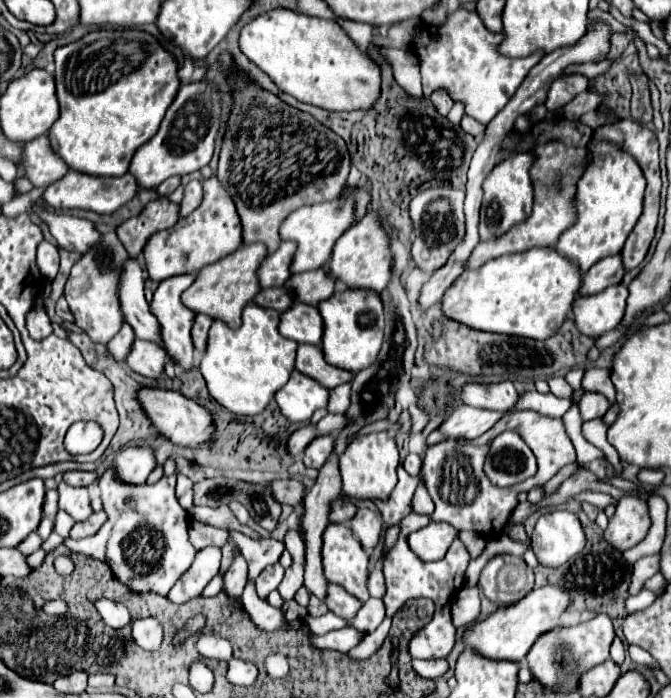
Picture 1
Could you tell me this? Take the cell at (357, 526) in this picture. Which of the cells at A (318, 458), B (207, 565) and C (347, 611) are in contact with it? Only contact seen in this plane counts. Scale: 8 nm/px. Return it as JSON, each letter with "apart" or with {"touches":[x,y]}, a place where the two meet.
{"A":"apart","B":"apart","C":"apart"}

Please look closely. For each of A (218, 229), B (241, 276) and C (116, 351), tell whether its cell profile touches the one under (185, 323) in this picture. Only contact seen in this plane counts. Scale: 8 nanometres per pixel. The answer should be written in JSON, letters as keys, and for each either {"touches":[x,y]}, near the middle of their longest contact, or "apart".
{"A":{"touches":[177,275]},"B":{"touches":[181,296]},"C":"apart"}

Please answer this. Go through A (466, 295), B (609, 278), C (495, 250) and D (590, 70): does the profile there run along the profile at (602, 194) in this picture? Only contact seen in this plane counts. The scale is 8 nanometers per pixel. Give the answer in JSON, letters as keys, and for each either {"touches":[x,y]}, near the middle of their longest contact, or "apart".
{"A":{"touches":[567,259]},"B":{"touches":[600,259]},"C":{"touches":[574,210]},"D":"apart"}

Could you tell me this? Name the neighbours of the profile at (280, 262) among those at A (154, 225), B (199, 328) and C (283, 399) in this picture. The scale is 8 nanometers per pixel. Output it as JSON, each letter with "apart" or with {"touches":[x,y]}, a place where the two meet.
{"A":"apart","B":"apart","C":"apart"}

